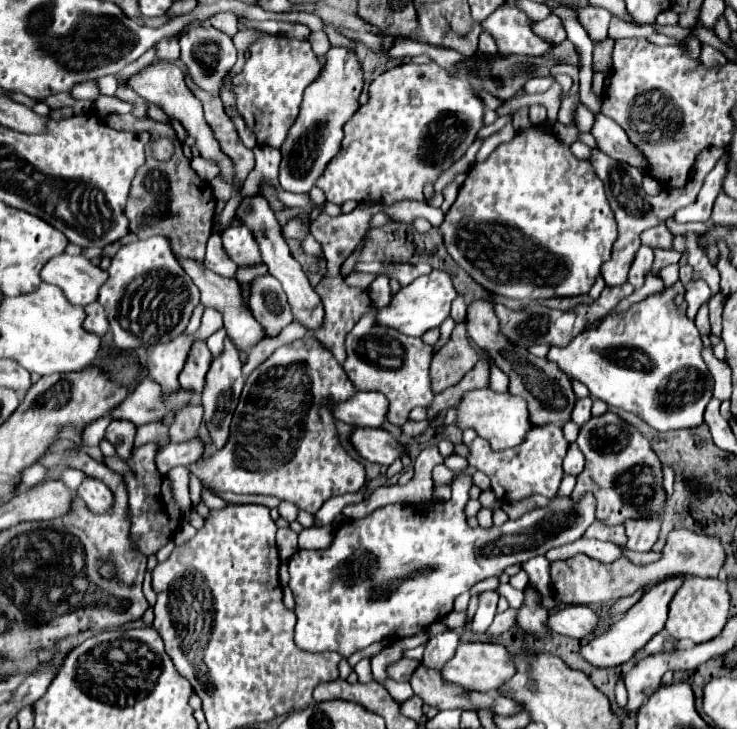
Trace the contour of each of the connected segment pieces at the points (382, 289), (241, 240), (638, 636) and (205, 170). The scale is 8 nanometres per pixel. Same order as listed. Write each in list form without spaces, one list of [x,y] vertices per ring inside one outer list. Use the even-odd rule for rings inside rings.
[[[376,275],[376,279],[372,281],[370,289],[370,299],[376,307],[382,307],[382,305],[388,305],[390,303],[390,287],[388,287],[388,277],[386,275]]]
[[[228,227],[222,233],[222,243],[228,255],[236,261],[236,265],[248,265],[248,263],[262,261],[258,245],[246,227]]]
[[[672,575],[672,577],[666,577],[664,581],[656,583],[654,587],[650,587],[644,593],[644,597],[626,613],[624,619],[616,621],[606,633],[592,637],[582,647],[584,659],[588,659],[596,667],[614,667],[614,665],[620,665],[620,663],[626,663],[628,659],[632,659],[638,649],[642,649],[660,629],[664,629],[664,623],[668,617],[668,605],[674,599],[674,593],[682,587],[684,579],[686,577],[682,577],[682,575]]]
[[[200,155],[192,157],[192,169],[204,179],[204,181],[212,181],[218,175],[218,167],[212,165],[210,161],[204,161]]]

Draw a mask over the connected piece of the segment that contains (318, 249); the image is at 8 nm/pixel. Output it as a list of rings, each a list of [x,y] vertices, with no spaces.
[[[308,229],[306,237],[304,237],[304,241],[302,241],[302,249],[304,249],[306,255],[312,255],[312,257],[316,257],[316,259],[322,259],[322,257],[324,257],[324,255],[322,255],[322,245],[314,239],[314,235],[310,233],[310,229]]]

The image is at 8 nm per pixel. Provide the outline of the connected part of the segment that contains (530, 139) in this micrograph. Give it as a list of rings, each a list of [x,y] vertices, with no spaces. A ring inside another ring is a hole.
[[[532,127],[528,131],[522,131],[510,143],[498,145],[496,151],[484,163],[476,163],[468,171],[468,177],[458,191],[458,199],[454,201],[450,211],[446,213],[446,219],[440,227],[440,231],[444,235],[444,243],[446,243],[448,253],[454,257],[454,261],[462,269],[468,271],[468,275],[476,283],[480,283],[484,289],[488,289],[492,293],[498,293],[498,295],[504,295],[504,297],[510,297],[510,299],[522,299],[522,301],[548,299],[548,297],[572,297],[572,295],[588,293],[590,287],[594,285],[596,277],[600,275],[600,267],[606,261],[610,261],[614,243],[618,239],[618,225],[616,225],[614,213],[608,205],[608,199],[604,195],[604,183],[594,173],[594,167],[590,165],[590,161],[584,161],[584,159],[578,159],[576,155],[572,155],[568,145],[564,145],[562,141],[558,141],[556,137],[552,137],[548,131],[544,131],[540,127]]]

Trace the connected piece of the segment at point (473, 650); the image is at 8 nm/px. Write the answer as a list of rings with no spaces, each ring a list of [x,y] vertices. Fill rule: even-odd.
[[[460,643],[454,659],[446,663],[446,669],[440,671],[442,677],[450,683],[458,683],[470,691],[490,693],[496,691],[502,683],[506,683],[516,673],[516,663],[510,651],[498,643]]]

